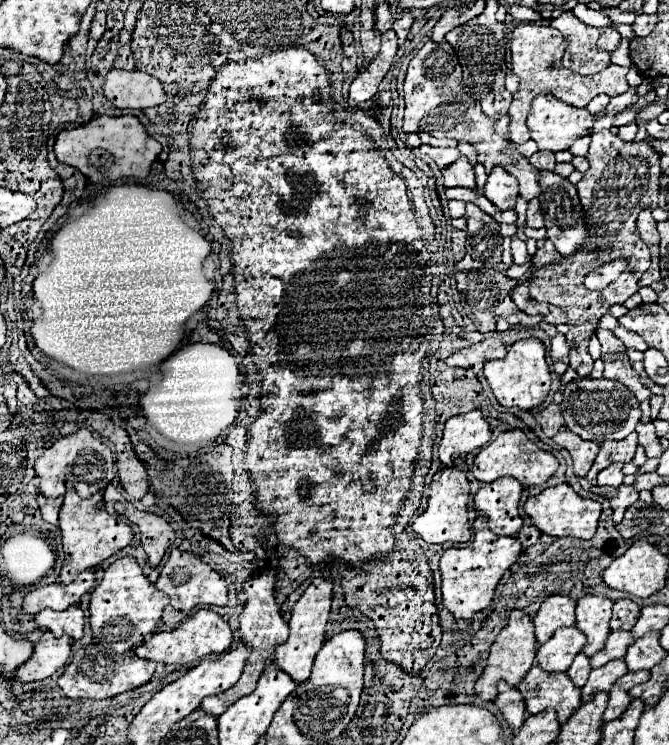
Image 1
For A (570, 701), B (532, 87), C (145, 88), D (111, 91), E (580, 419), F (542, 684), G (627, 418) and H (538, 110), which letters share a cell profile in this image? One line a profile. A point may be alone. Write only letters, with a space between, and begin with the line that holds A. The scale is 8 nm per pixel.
A F
B
C D
E G
H

